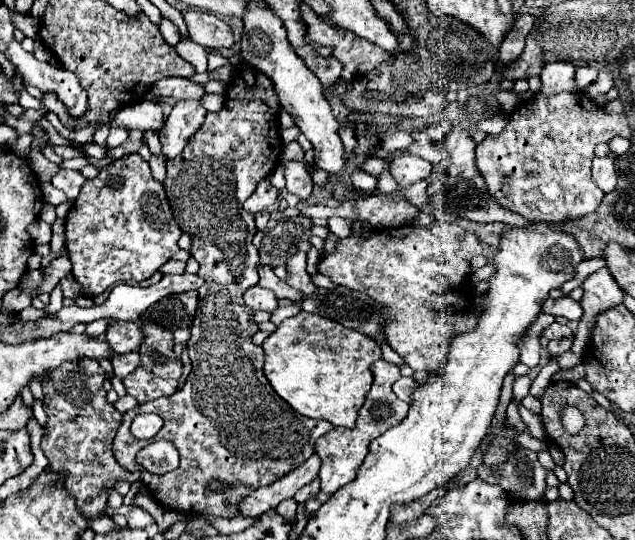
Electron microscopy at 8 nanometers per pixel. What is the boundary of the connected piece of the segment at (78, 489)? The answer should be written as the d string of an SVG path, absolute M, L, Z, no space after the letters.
M83 359L83 363L63 363L55 375L47 375L47 379L41 381L45 393L43 409L47 413L41 449L49 459L51 471L67 473L65 489L77 499L77 507L85 517L101 515L107 505L107 489L111 489L115 481L135 483L139 479L137 473L123 471L113 457L111 443L115 439L115 431L119 429L121 413L107 403L103 381L105 371L95 359Z

